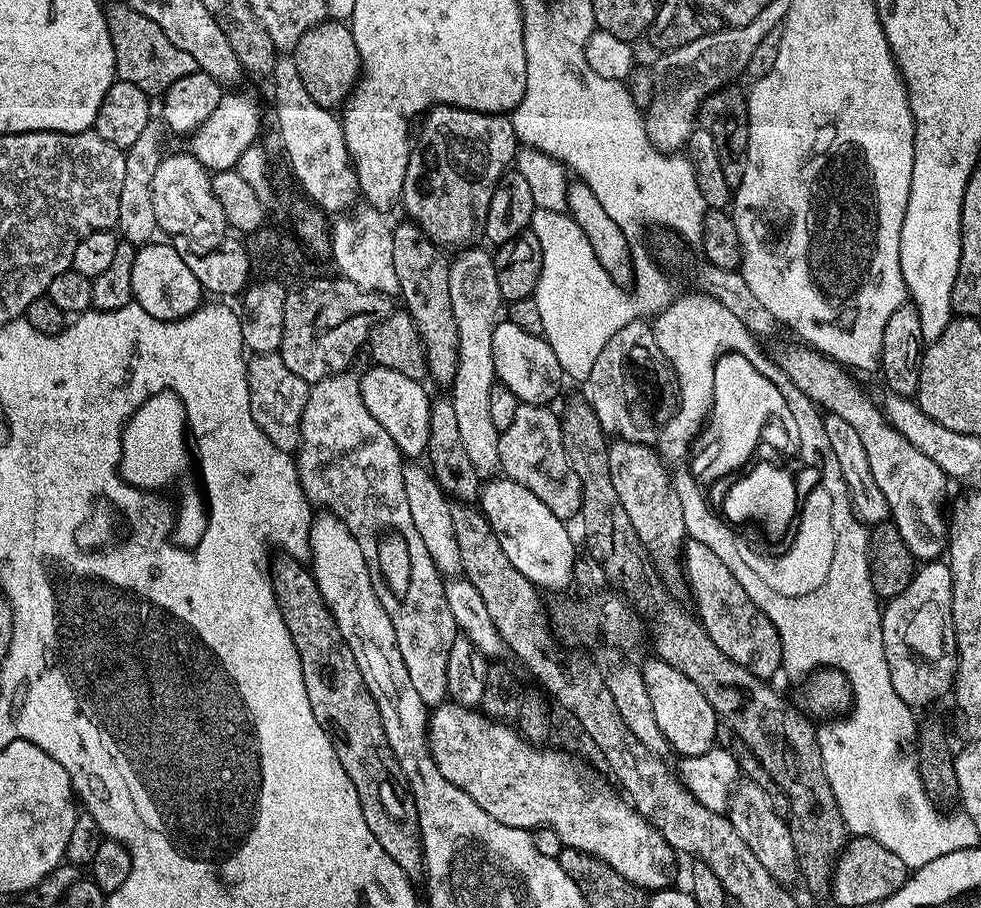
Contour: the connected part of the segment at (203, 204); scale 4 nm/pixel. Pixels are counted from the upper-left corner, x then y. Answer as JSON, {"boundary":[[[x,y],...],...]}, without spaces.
{"boundary":[[[165,155],[161,159],[158,171],[154,174],[154,218],[161,233],[169,232],[172,238],[187,238],[189,241],[212,240],[223,241],[229,231],[228,219],[214,198],[212,178],[207,168],[193,156]]]}

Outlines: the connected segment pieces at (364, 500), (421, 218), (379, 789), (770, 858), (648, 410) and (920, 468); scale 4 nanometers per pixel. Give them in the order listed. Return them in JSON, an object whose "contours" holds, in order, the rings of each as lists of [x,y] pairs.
{"contours":[[[[352,370],[340,372],[336,376],[319,380],[319,382],[309,387],[306,410],[302,410],[302,422],[300,423],[300,447],[294,453],[296,470],[300,475],[300,485],[308,498],[309,504],[317,509],[327,510],[336,515],[350,530],[350,534],[354,534],[358,546],[362,546],[362,554],[365,556],[366,566],[370,570],[370,582],[374,582],[374,594],[378,594],[378,602],[382,602],[386,614],[390,614],[390,622],[394,622],[394,634],[398,634],[398,650],[402,650],[402,658],[410,670],[410,678],[414,682],[414,687],[418,689],[418,694],[424,704],[439,706],[449,699],[447,667],[451,646],[453,646],[457,638],[458,629],[454,615],[450,612],[450,607],[447,606],[446,594],[444,593],[445,581],[434,566],[430,553],[427,552],[426,546],[422,543],[422,538],[418,535],[418,530],[414,526],[414,518],[410,518],[410,505],[406,503],[406,486],[404,485],[406,457],[398,450],[394,438],[390,438],[390,434],[386,434],[386,430],[382,430],[382,426],[378,426],[374,414],[370,414],[370,410],[366,410],[366,402],[362,402],[362,394],[360,393],[360,376],[354,373],[355,371]]],[[[438,104],[423,117],[420,137],[415,137],[408,164],[404,167],[404,181],[399,203],[409,221],[426,233],[441,250],[463,250],[477,247],[484,240],[486,214],[490,214],[490,198],[498,182],[509,171],[518,151],[516,131],[507,115],[494,112],[475,112],[453,104]]],[[[277,555],[270,568],[272,585],[279,592],[280,607],[287,616],[288,625],[295,632],[297,648],[300,648],[304,660],[304,677],[308,683],[310,710],[314,710],[314,718],[326,729],[332,738],[332,745],[338,754],[338,762],[342,762],[342,770],[354,782],[354,790],[358,790],[358,802],[362,802],[362,814],[366,818],[366,826],[370,826],[370,834],[378,838],[378,846],[398,862],[398,866],[416,882],[424,876],[424,847],[418,826],[418,814],[414,806],[414,798],[410,786],[406,782],[406,774],[402,774],[402,766],[398,766],[398,758],[394,758],[394,750],[390,750],[390,742],[386,742],[386,730],[382,726],[382,718],[378,714],[378,706],[374,698],[370,698],[370,690],[366,690],[366,682],[362,682],[362,670],[357,671],[348,648],[344,648],[329,619],[324,604],[316,592],[318,582],[311,571],[301,561],[292,556]]],[[[744,782],[737,787],[731,804],[726,813],[728,821],[738,830],[738,835],[742,837],[742,842],[754,850],[758,857],[758,862],[766,866],[768,873],[781,884],[791,885],[792,879],[797,879],[798,865],[796,863],[796,851],[794,842],[790,838],[788,821],[774,810],[774,802],[770,802],[770,794],[762,790],[762,786],[751,782]]],[[[648,322],[628,324],[602,346],[586,388],[587,399],[604,433],[639,444],[655,445],[678,407],[676,374],[658,346],[655,327]]],[[[788,344],[774,353],[777,366],[817,409],[838,414],[838,418],[850,422],[850,426],[858,430],[858,438],[862,438],[862,446],[866,446],[866,459],[874,473],[874,482],[878,482],[878,490],[886,497],[891,523],[895,524],[898,534],[902,534],[902,542],[906,542],[917,561],[939,561],[945,555],[950,539],[946,512],[944,516],[944,491],[950,487],[948,475],[892,428],[879,403],[864,396],[863,390],[848,377],[851,375],[841,365],[811,346],[797,344]]]]}

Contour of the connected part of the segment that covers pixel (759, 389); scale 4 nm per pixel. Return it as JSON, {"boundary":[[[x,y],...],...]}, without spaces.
{"boundary":[[[728,356],[720,364],[712,364],[710,400],[698,422],[698,448],[694,456],[696,474],[702,480],[714,480],[714,476],[720,474],[728,476],[730,466],[740,466],[764,432],[772,434],[778,428],[788,438],[794,434],[800,436],[798,424],[788,418],[790,412],[792,410],[784,392],[758,364],[744,362],[738,356]]]}

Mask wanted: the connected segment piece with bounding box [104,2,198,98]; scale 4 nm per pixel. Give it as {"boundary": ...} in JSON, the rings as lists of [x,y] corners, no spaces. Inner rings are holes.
{"boundary":[[[126,2],[107,5],[104,17],[110,30],[110,42],[114,46],[116,79],[134,82],[138,90],[150,98],[156,98],[174,86],[178,78],[186,78],[186,74],[194,74],[198,70],[194,58],[190,58],[186,50],[178,50],[178,46],[174,46],[174,42],[162,34],[162,26],[158,26],[158,22],[150,22],[146,14],[138,14],[138,10]]]}

